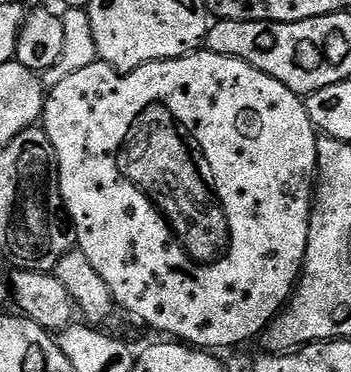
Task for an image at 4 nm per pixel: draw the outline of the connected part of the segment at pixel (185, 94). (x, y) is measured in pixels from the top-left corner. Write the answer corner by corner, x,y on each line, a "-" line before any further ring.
197,50
188,53
187,56
179,56
173,60
155,60
149,64
143,64
133,68
131,72
123,73
109,64
97,62
78,70
78,74
70,74
63,82
58,82
48,93
44,102
44,115
42,127
50,138
50,146
54,146
56,155
56,172
60,176
60,197
64,200
64,212
70,221
71,231
74,233
75,247
82,254
86,254
90,266
98,270
102,282
110,286
115,307
125,308
136,320
149,324
156,332
165,332
165,337
175,338
188,346
195,346
200,350
216,350
212,348
232,348
235,344
244,344
247,340
255,341
272,319
280,313
285,304
292,299
292,293
296,287
296,281
300,278
300,269
304,267
304,255
308,245
308,221
312,218
312,202
314,199
314,181
316,179
316,137
318,135
313,128
305,101
292,92
282,82
270,78
270,74
262,74
262,70
254,70
246,62
238,58
230,58
226,54
214,54
207,50

